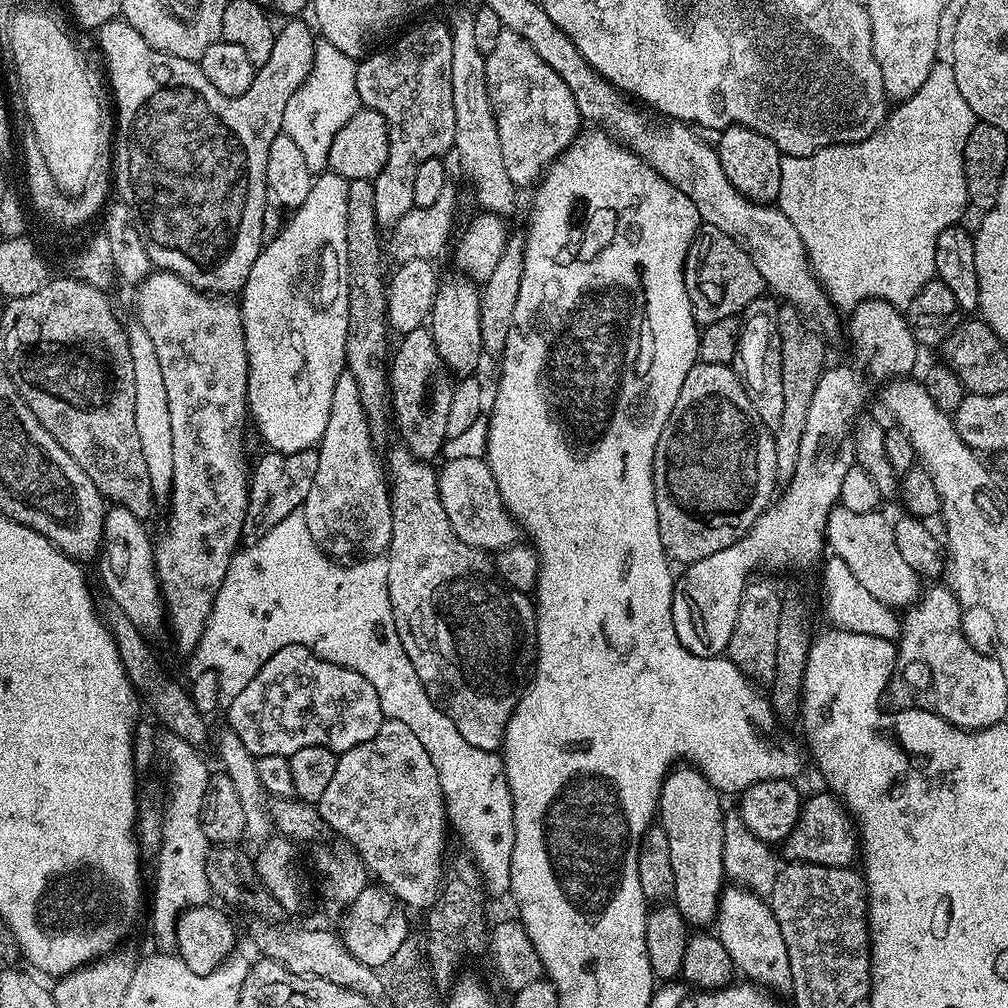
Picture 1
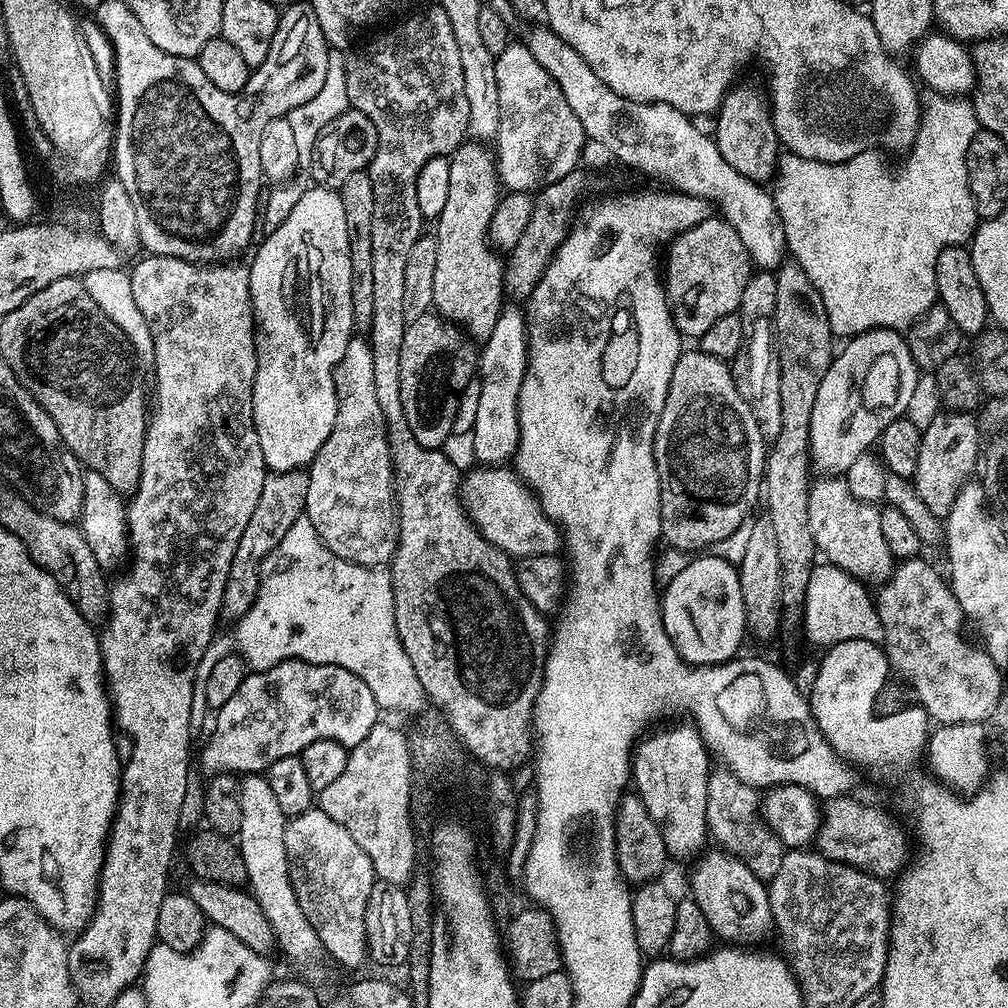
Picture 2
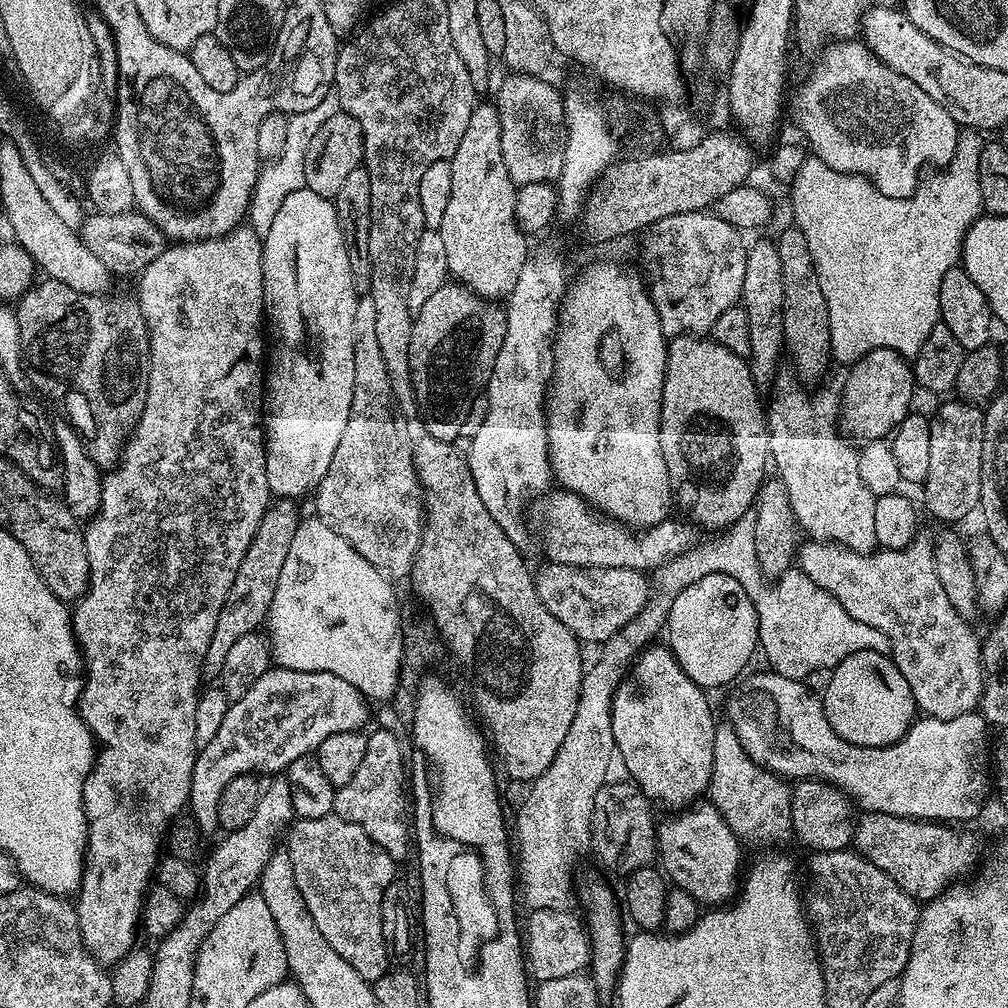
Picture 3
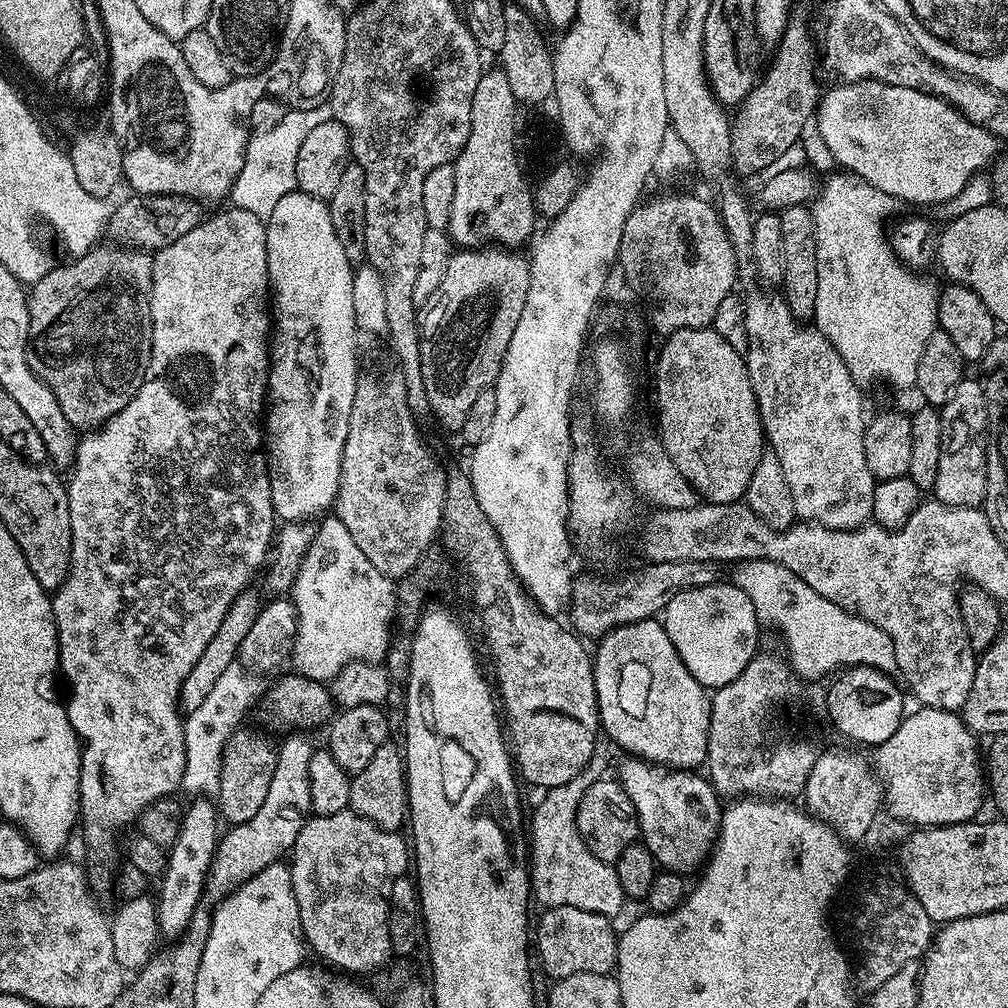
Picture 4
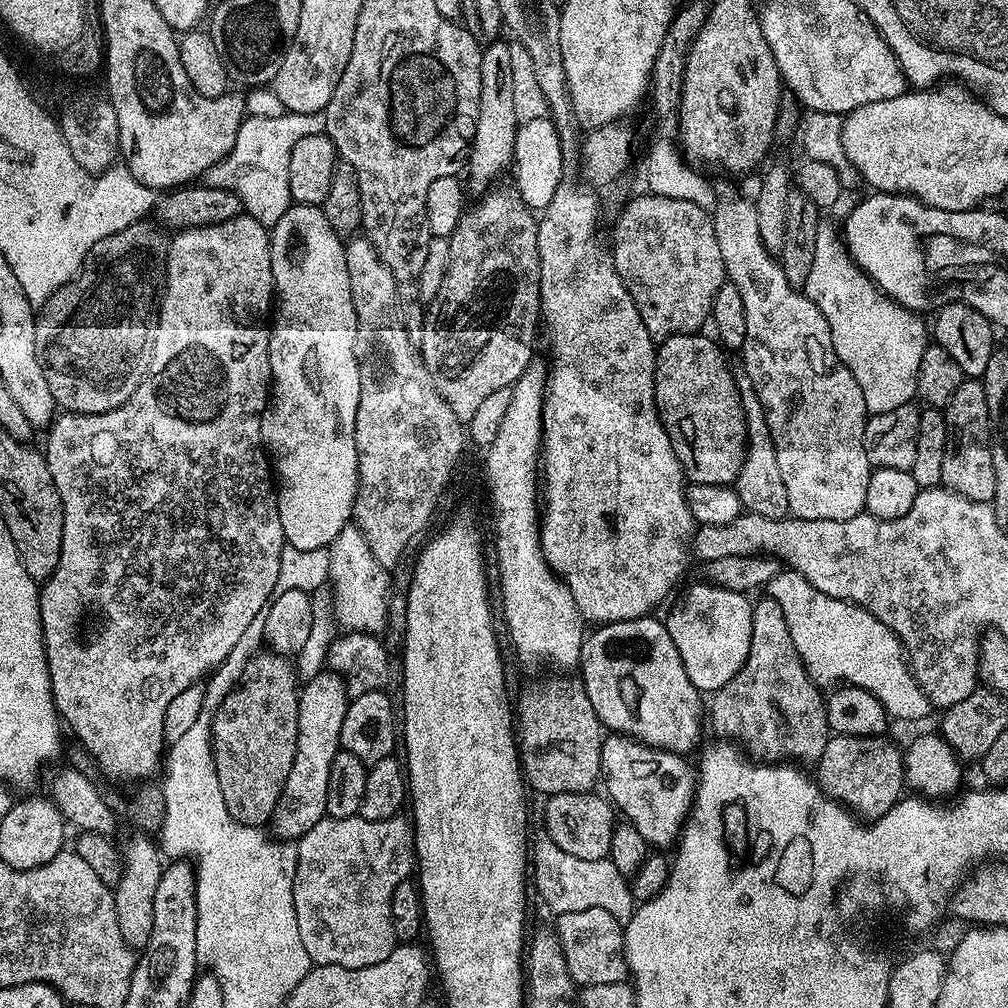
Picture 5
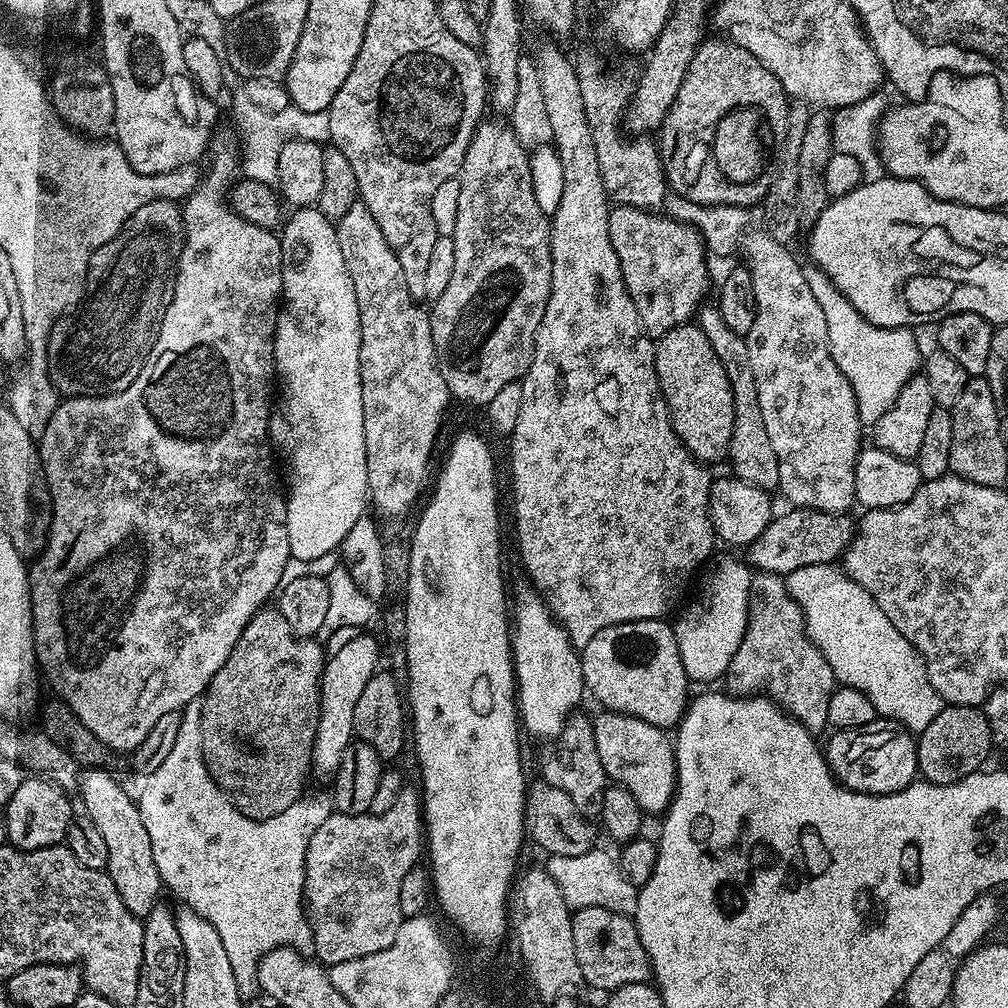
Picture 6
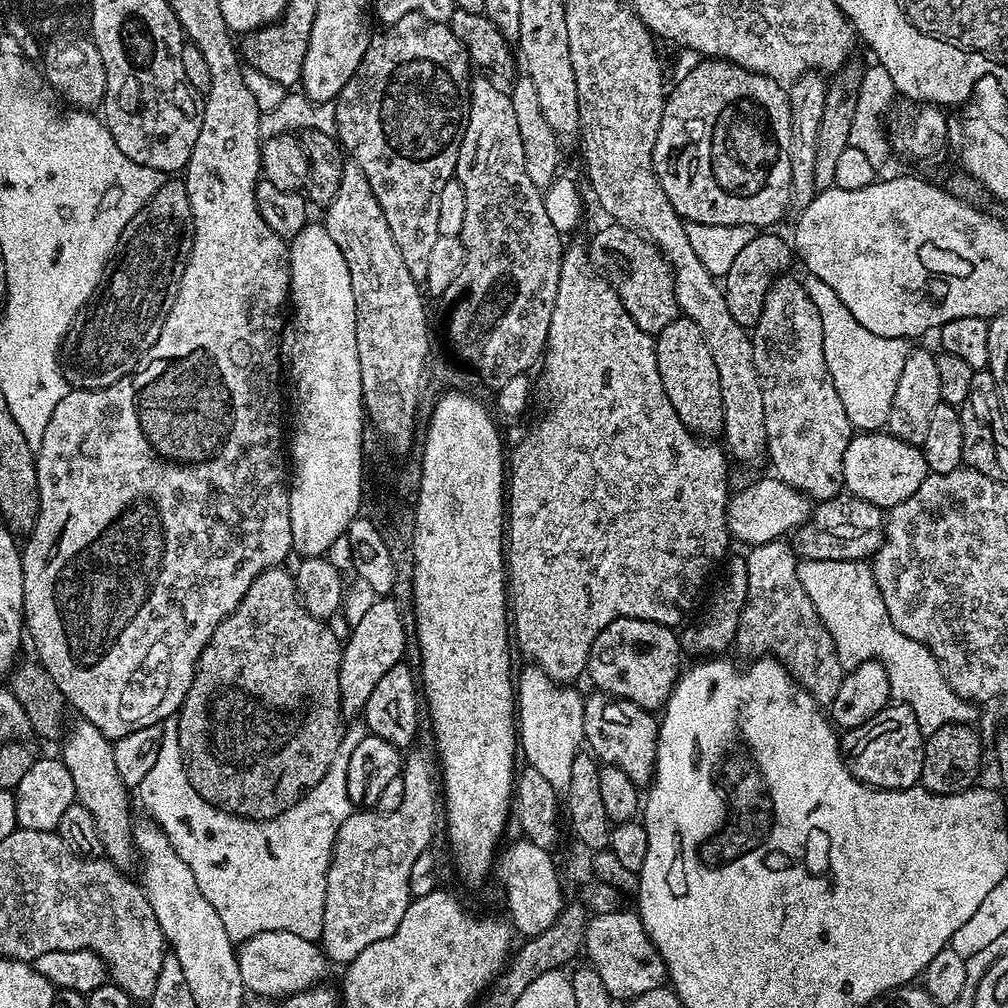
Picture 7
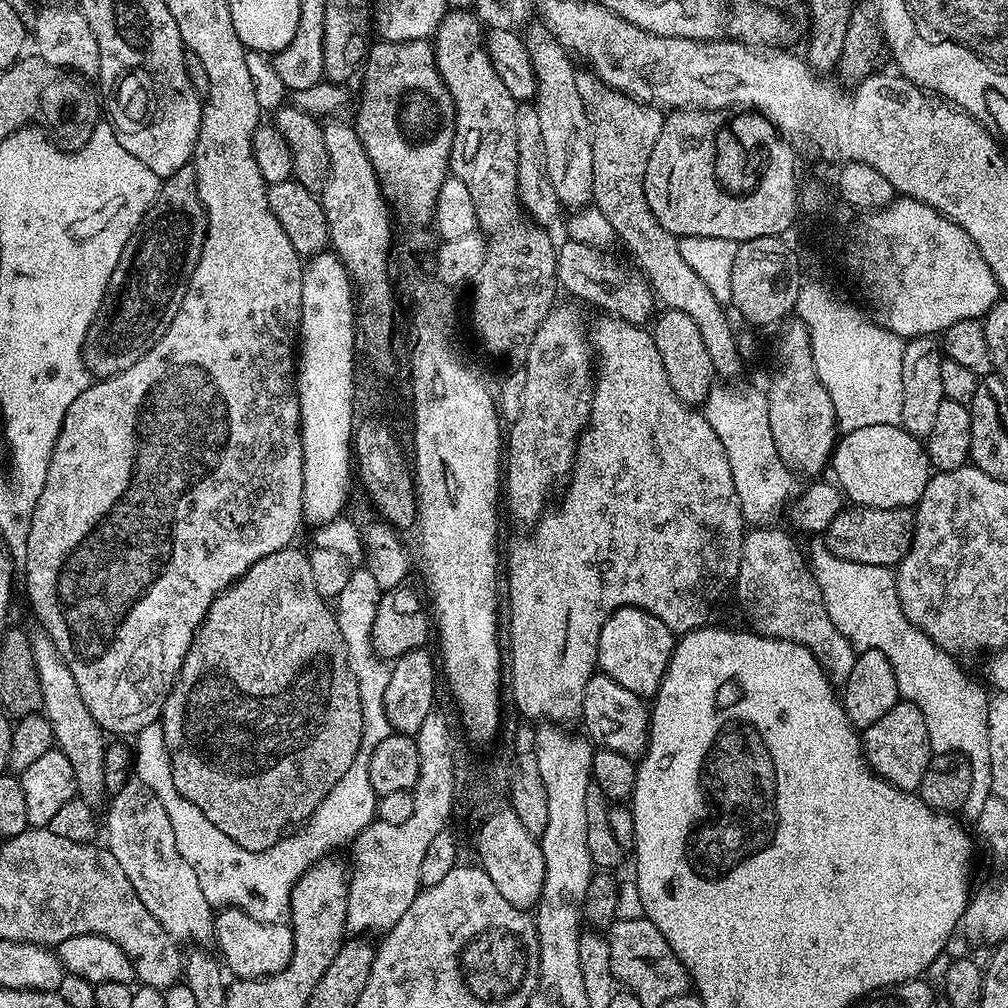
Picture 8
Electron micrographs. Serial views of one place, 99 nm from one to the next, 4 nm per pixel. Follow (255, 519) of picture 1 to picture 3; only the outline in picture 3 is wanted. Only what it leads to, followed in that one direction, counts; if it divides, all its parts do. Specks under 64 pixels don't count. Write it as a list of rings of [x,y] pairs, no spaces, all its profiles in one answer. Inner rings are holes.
[[[276,498],[269,503],[267,510],[262,514],[262,522],[258,522],[258,530],[235,571],[231,588],[223,602],[222,610],[219,611],[214,635],[210,638],[210,646],[207,647],[204,659],[202,670],[205,675],[217,675],[227,651],[234,646],[234,643],[238,642],[243,634],[257,631],[267,619],[277,576],[281,572],[286,553],[290,550],[294,530],[302,519],[302,513],[296,509],[296,504],[297,501],[292,498]]]

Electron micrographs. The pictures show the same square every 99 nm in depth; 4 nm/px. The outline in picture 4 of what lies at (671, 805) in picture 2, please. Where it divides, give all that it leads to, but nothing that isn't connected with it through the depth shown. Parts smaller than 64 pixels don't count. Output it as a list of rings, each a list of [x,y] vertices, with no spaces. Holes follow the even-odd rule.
[[[653,618],[643,620],[642,622],[634,622],[627,624],[621,628],[615,628],[613,632],[599,637],[600,644],[594,648],[592,656],[592,673],[594,674],[594,686],[596,687],[596,705],[600,711],[600,727],[603,735],[609,736],[618,747],[624,751],[629,757],[638,760],[647,760],[650,764],[658,764],[662,768],[669,770],[696,770],[701,767],[708,759],[708,735],[710,734],[710,706],[712,705],[712,697],[694,678],[694,674],[690,674],[690,670],[686,670],[686,666],[682,662],[682,658],[678,658],[678,650],[674,650],[674,642],[670,642],[670,634],[666,634],[663,623],[659,619]]]

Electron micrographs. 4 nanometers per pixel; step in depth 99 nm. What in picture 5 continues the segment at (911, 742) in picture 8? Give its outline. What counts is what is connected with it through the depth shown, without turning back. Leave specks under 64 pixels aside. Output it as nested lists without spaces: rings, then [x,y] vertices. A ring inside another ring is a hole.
[[[829,735],[826,750],[822,750],[822,758],[814,765],[814,779],[820,789],[868,822],[886,815],[906,792],[904,752],[884,739],[883,735]]]

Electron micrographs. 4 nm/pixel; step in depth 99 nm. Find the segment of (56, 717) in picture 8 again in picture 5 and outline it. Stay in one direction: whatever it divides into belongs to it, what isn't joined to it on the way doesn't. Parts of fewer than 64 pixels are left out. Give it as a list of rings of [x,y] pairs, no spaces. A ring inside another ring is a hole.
[[[139,830],[131,833],[125,844],[122,844],[122,878],[114,886],[114,914],[118,914],[118,930],[126,946],[133,950],[143,950],[150,942],[150,930],[154,927],[154,893],[158,891],[158,878],[162,878],[165,865],[160,864],[162,853],[157,841],[147,832]]]

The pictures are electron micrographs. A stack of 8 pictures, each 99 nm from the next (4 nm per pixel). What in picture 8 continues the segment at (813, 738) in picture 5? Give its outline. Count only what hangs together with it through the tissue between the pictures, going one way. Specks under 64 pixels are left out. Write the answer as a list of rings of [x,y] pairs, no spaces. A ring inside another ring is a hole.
[[[756,526],[745,535],[738,578],[734,585],[736,600],[749,620],[751,631],[758,636],[789,640],[806,646],[823,666],[833,685],[842,686],[854,670],[858,655],[846,634],[830,622],[822,590],[814,578],[809,561],[796,549],[796,544],[776,526]]]

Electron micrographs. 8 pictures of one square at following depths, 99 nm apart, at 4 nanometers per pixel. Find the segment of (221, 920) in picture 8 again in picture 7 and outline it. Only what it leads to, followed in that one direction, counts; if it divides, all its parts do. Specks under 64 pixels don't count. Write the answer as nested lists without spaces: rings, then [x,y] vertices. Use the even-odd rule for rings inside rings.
[[[282,930],[254,934],[239,945],[236,953],[238,970],[242,974],[245,989],[256,998],[287,998],[295,992],[313,987],[330,969],[330,961],[324,955],[323,947],[315,940],[298,938]]]

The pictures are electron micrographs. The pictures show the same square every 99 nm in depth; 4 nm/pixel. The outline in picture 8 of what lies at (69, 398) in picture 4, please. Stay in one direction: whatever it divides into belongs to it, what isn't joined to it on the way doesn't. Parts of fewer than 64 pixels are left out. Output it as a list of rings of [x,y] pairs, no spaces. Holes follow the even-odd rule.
[[[190,162],[182,166],[182,170],[163,177],[160,193],[148,207],[148,213],[132,237],[124,243],[122,258],[108,283],[104,306],[84,339],[84,365],[93,377],[113,376],[134,366],[134,362],[141,360],[155,346],[158,338],[170,330],[170,322],[174,322],[174,314],[178,314],[182,306],[182,298],[194,274],[194,266],[198,266],[207,229],[208,216],[204,213],[204,203],[198,194],[196,166]]]

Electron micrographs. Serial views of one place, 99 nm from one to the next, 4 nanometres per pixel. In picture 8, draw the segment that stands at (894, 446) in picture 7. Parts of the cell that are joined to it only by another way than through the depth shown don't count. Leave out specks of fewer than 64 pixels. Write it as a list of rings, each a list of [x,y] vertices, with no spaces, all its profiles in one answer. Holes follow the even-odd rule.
[[[891,424],[890,426],[862,426],[862,430],[854,430],[853,432],[845,432],[837,439],[836,450],[832,454],[830,461],[831,471],[836,471],[834,477],[835,483],[838,485],[841,493],[845,497],[848,496],[853,505],[861,508],[906,508],[911,509],[922,498],[922,490],[926,490],[926,482],[930,475],[930,465],[928,463],[928,453],[925,445],[922,443],[921,437],[912,436],[905,428],[901,428],[899,424]]]

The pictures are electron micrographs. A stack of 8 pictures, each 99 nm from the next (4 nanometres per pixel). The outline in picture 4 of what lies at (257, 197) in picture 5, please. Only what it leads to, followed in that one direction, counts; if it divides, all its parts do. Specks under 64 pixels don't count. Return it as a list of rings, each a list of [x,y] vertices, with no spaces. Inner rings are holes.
[[[328,106],[310,110],[288,110],[285,111],[282,122],[278,122],[278,126],[249,135],[244,165],[230,193],[230,200],[236,203],[233,205],[241,212],[249,212],[261,218],[274,214],[274,206],[278,206],[278,202],[282,202],[286,194],[297,191],[296,167],[302,141],[309,136],[310,130],[315,130],[322,126],[322,122],[331,119],[332,110]]]

